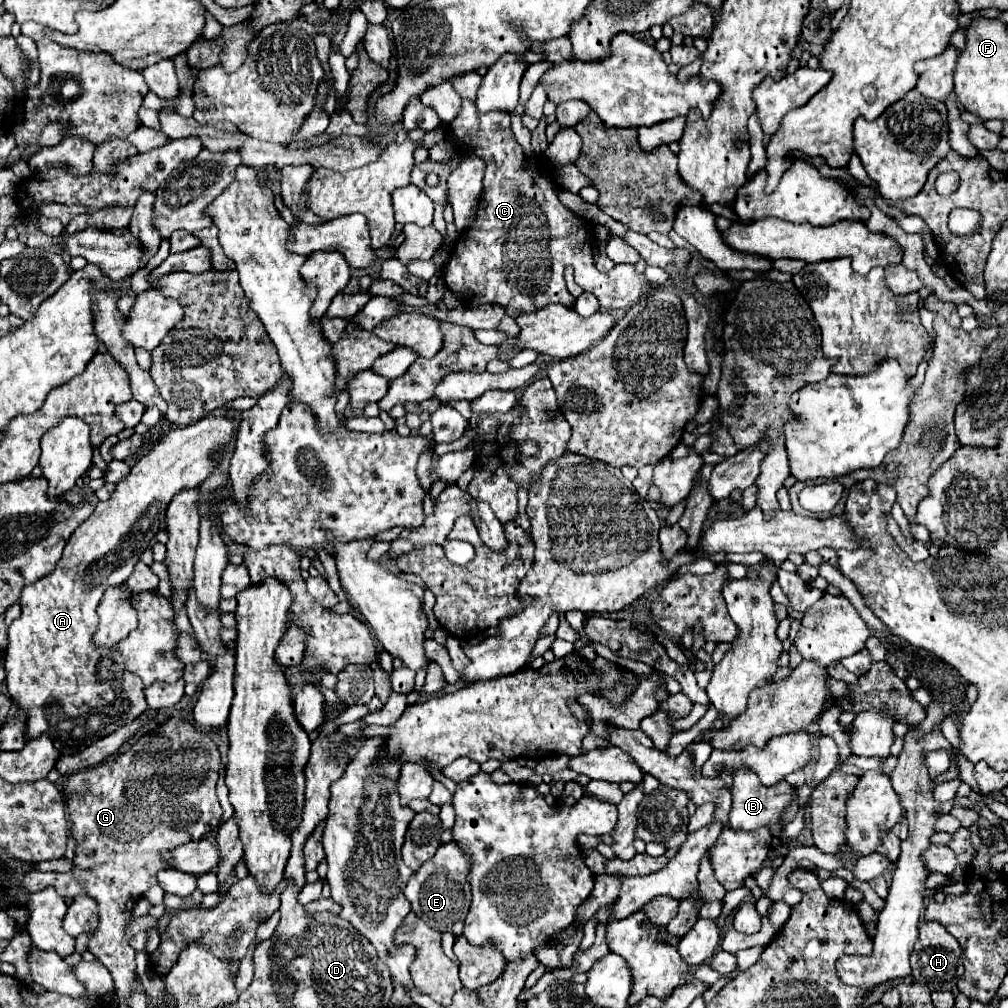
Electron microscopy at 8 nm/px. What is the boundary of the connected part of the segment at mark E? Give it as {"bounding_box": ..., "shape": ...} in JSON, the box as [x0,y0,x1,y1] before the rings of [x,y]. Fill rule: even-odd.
{"bounding_box":[405,843,471,935],"shape":[[[447,843],[437,849],[433,859],[425,861],[409,879],[405,887],[405,897],[411,903],[411,911],[421,917],[431,929],[435,931],[449,931],[453,935],[461,935],[465,915],[469,913],[471,903],[471,887],[467,883],[469,873],[469,859],[461,855],[457,843]]]}

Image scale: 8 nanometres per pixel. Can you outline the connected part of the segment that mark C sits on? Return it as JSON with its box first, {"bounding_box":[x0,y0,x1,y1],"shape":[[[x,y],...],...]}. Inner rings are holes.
{"bounding_box":[411,71,653,317],"shape":[[[469,71],[451,77],[451,85],[463,99],[461,113],[449,123],[451,143],[455,145],[459,157],[449,163],[425,161],[413,167],[411,173],[413,185],[423,189],[431,201],[445,205],[445,181],[455,169],[457,161],[461,161],[463,155],[475,153],[487,163],[477,219],[473,221],[473,227],[457,239],[451,257],[443,267],[447,287],[467,305],[501,305],[511,317],[539,311],[549,303],[573,307],[573,297],[563,279],[563,271],[569,265],[575,269],[577,285],[587,293],[597,293],[603,311],[627,309],[653,293],[653,289],[647,287],[645,275],[637,273],[633,264],[616,265],[607,273],[601,273],[597,267],[593,267],[593,225],[559,203],[557,185],[553,187],[547,167],[525,167],[521,145],[515,143],[509,127],[509,113],[491,111],[479,115],[475,111],[477,107],[473,107],[473,99],[481,85],[481,77],[475,71]],[[427,173],[439,175],[437,187],[429,187],[425,183]]]}

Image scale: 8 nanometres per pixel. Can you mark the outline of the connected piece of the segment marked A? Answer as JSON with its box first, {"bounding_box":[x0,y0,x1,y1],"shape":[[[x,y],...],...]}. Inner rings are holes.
{"bounding_box":[3,413,237,755],"shape":[[[209,413],[195,425],[171,431],[153,447],[153,451],[149,451],[143,459],[139,459],[133,465],[129,477],[125,477],[117,485],[109,501],[97,503],[93,515],[73,533],[73,537],[65,545],[63,559],[57,563],[55,571],[23,587],[21,591],[23,613],[9,627],[9,647],[3,667],[7,673],[5,677],[7,693],[13,699],[17,711],[21,713],[25,711],[23,715],[25,715],[27,739],[37,739],[39,735],[47,733],[53,745],[61,751],[61,755],[71,755],[91,745],[93,741],[113,733],[121,725],[137,719],[147,709],[141,677],[125,669],[125,661],[119,649],[101,649],[93,641],[93,633],[97,631],[97,605],[107,587],[121,585],[129,579],[141,553],[157,535],[171,499],[183,489],[197,487],[203,479],[211,475],[211,471],[215,469],[211,457],[213,451],[227,447],[233,439],[235,429],[237,423],[233,419]],[[63,721],[97,721],[97,723],[63,723]]]}

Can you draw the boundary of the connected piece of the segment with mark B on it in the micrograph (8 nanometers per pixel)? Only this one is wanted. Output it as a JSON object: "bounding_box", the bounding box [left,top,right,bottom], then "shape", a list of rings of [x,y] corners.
{"bounding_box":[729,768,795,839],"shape":[[[741,768],[733,777],[731,794],[735,794],[732,798],[732,808],[729,812],[729,827],[731,829],[753,831],[753,829],[759,829],[759,827],[767,827],[775,837],[779,837],[779,839],[783,837],[781,815],[795,799],[793,797],[795,789],[787,781],[781,781],[781,783],[777,783],[773,787],[765,787],[765,785],[761,785],[761,781],[753,771]]]}

